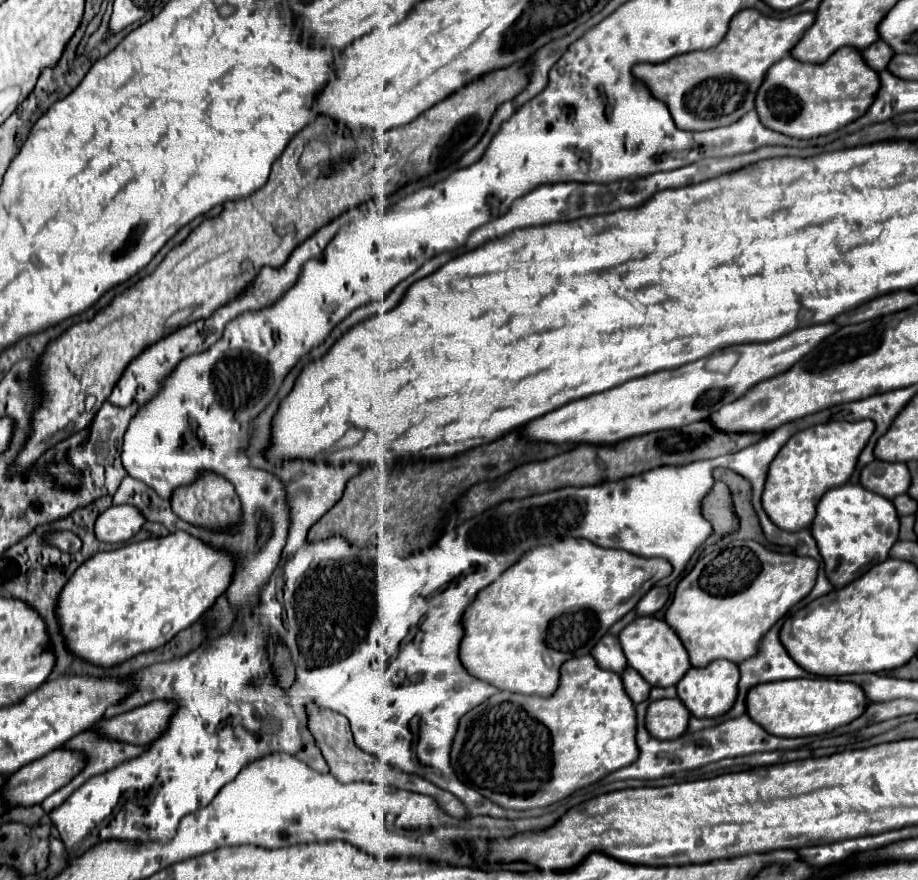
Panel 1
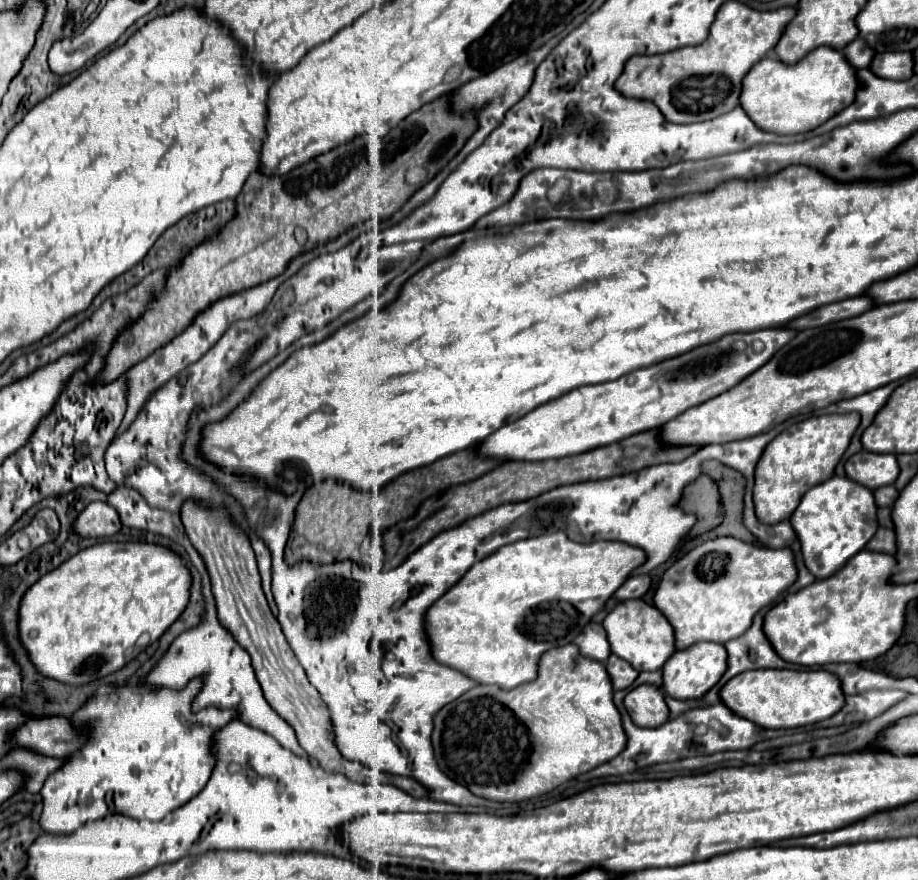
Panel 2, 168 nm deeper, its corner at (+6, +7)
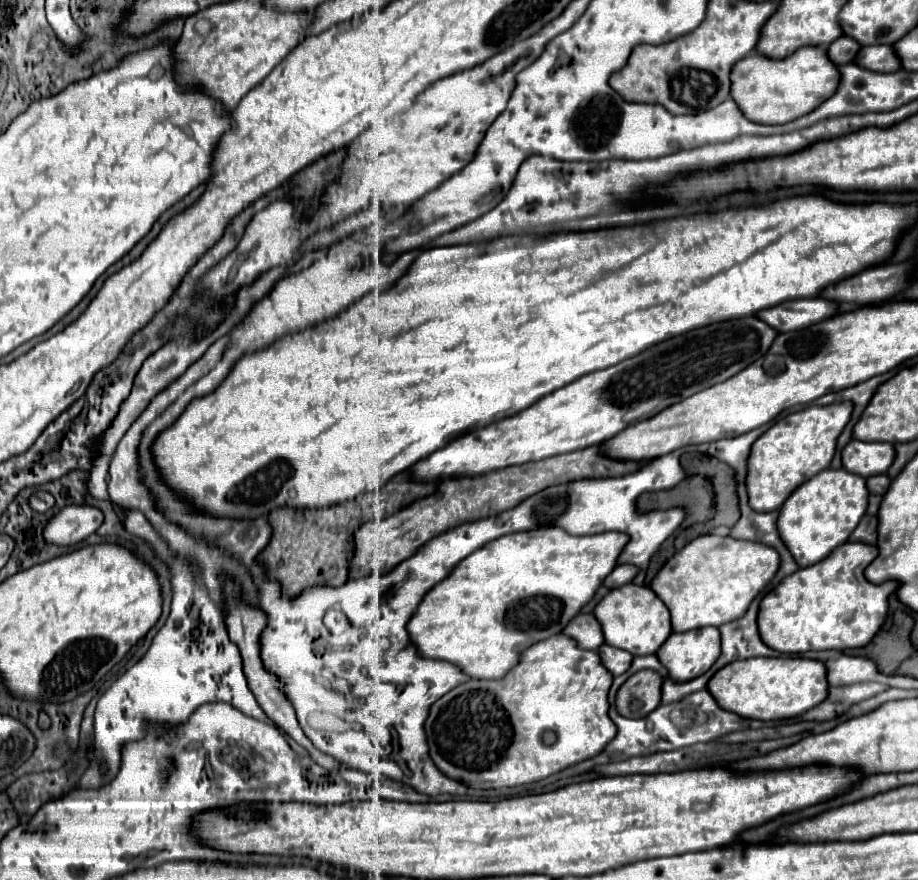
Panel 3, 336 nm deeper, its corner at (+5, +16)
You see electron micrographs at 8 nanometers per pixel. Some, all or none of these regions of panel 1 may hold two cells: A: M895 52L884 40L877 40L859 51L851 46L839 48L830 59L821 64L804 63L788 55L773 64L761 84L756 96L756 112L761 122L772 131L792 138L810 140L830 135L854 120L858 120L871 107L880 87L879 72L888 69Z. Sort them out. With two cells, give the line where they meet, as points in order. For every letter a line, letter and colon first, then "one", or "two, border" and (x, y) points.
A: two, border (862, 51), (863, 59), (877, 73)

